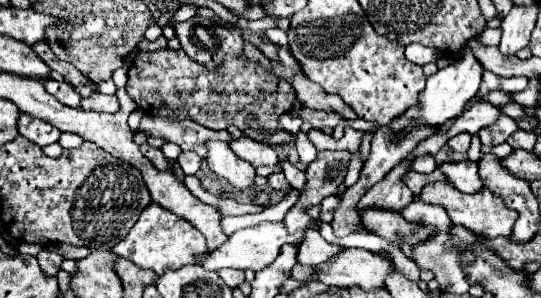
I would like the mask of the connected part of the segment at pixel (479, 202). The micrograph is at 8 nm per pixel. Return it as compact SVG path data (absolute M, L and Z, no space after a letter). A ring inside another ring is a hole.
M437 181L437 183L427 185L417 199L425 201L425 203L443 205L447 209L453 225L461 225L481 239L495 239L501 235L509 235L513 229L513 223L517 219L517 211L505 207L505 203L499 197L493 197L493 193L489 193L487 189L479 189L477 193L461 193L459 189L453 189L453 185L449 185L447 181Z

